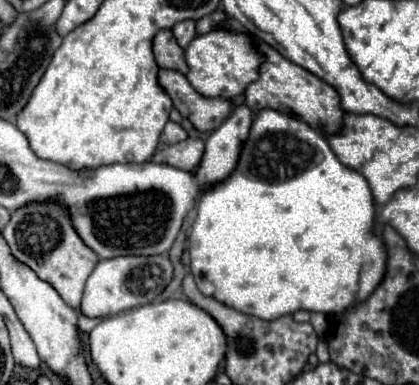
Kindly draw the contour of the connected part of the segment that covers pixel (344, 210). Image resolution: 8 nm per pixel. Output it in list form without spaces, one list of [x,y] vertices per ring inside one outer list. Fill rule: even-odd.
[[[262,109],[254,115],[250,135],[242,143],[242,151],[240,151],[240,159],[238,159],[236,169],[224,181],[212,185],[210,189],[204,189],[200,193],[198,215],[196,215],[196,221],[192,223],[192,233],[190,233],[188,241],[190,241],[190,247],[188,247],[190,271],[194,275],[198,289],[204,295],[214,297],[216,301],[220,301],[220,303],[224,303],[240,313],[248,313],[248,315],[254,315],[260,319],[276,319],[282,315],[290,315],[298,309],[320,311],[326,315],[328,313],[342,313],[348,307],[362,303],[384,277],[386,249],[384,249],[382,239],[378,239],[374,233],[374,199],[372,199],[372,191],[368,187],[368,181],[358,171],[350,169],[338,161],[338,157],[332,153],[328,141],[324,139],[324,135],[320,131],[312,129],[308,123],[300,121],[298,117],[280,113],[276,109]]]

